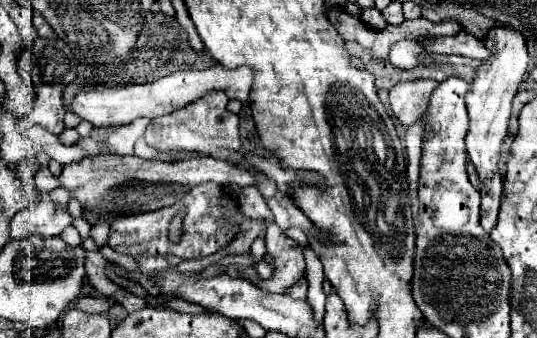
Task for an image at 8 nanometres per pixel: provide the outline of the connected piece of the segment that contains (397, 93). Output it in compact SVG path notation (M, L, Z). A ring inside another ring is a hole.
M416 79L408 83L398 83L390 89L390 105L398 121L408 127L420 119L420 113L426 111L432 91L438 81L434 79Z

